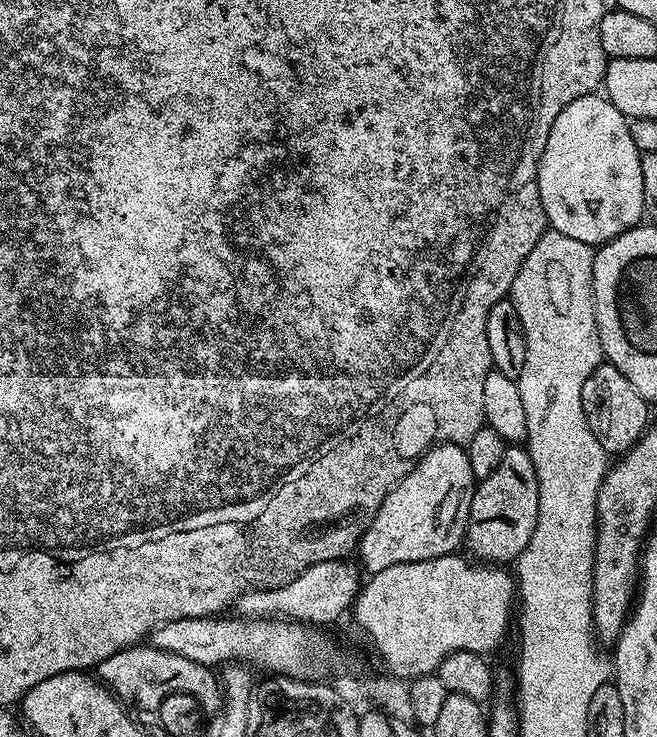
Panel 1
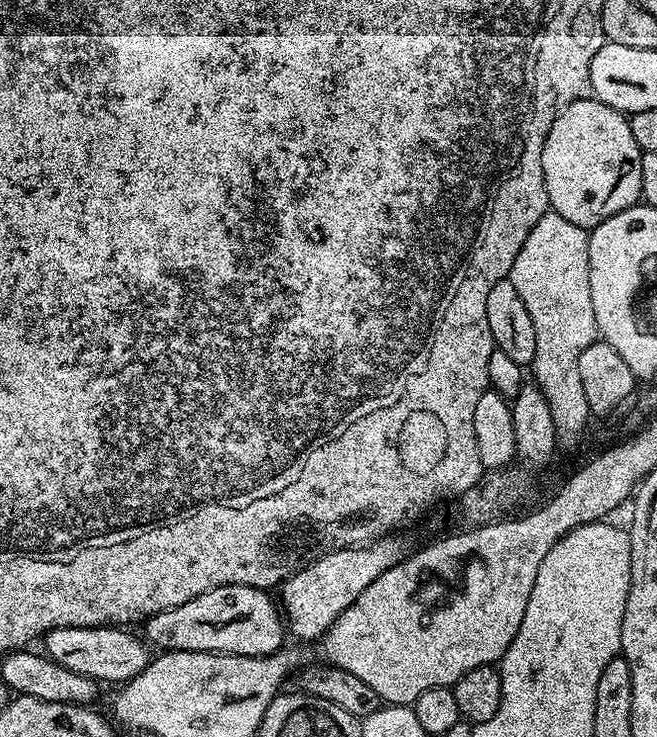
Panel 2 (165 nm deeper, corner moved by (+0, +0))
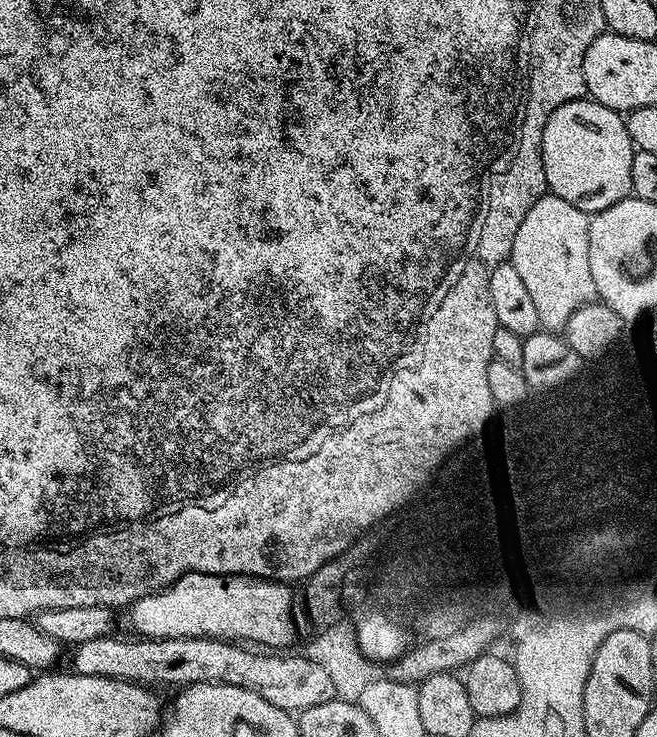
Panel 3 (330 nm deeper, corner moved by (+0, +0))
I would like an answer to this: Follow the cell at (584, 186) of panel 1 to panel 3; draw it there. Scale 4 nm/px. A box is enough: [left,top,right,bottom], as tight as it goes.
[542,98,633,214]

